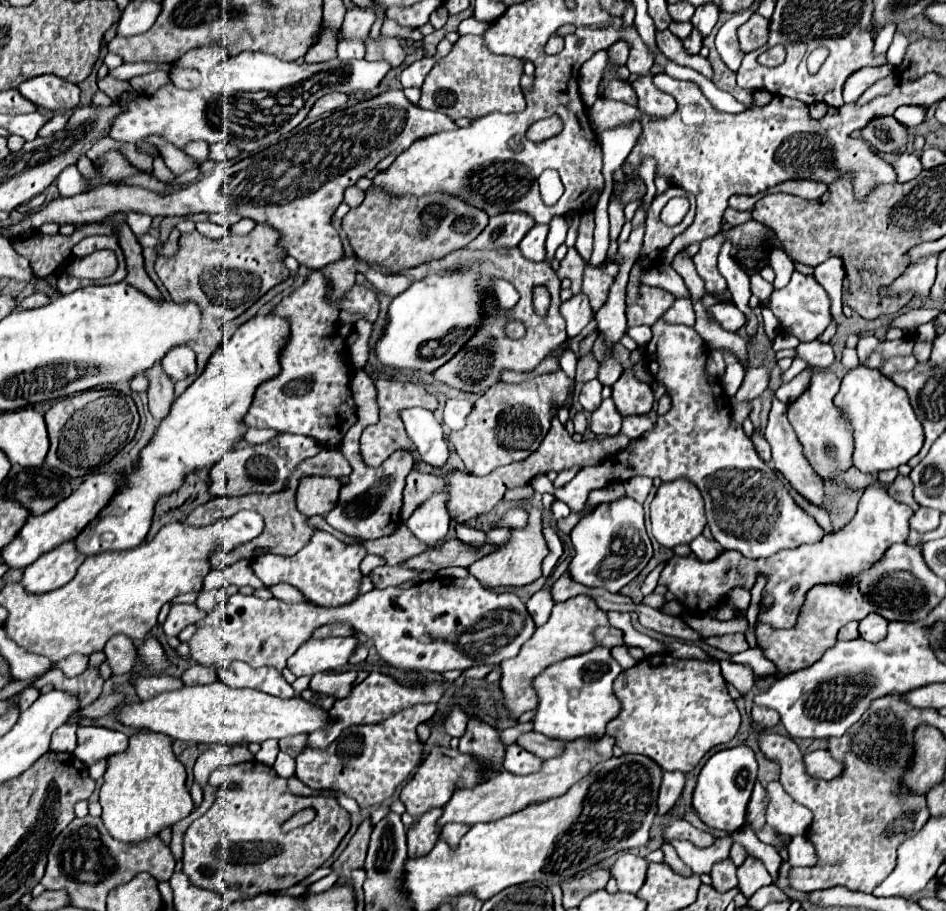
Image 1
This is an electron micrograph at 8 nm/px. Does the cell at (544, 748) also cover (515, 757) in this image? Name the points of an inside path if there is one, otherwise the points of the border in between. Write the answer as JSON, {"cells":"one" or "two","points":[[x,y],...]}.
{"cells":"two","points":[[515,743],[517,744],[517,747],[523,748],[526,752],[529,752],[531,755],[537,756],[539,759],[542,759],[543,761]]}

